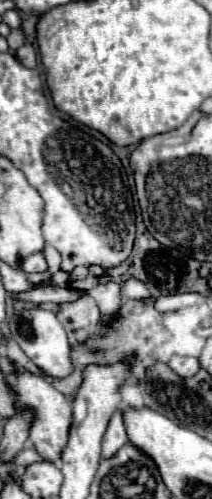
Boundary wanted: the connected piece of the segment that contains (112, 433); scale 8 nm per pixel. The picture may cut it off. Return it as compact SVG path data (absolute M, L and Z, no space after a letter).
M117 410L107 426L107 432L103 436L103 458L113 458L125 444L127 444L127 432L123 426L121 410Z

